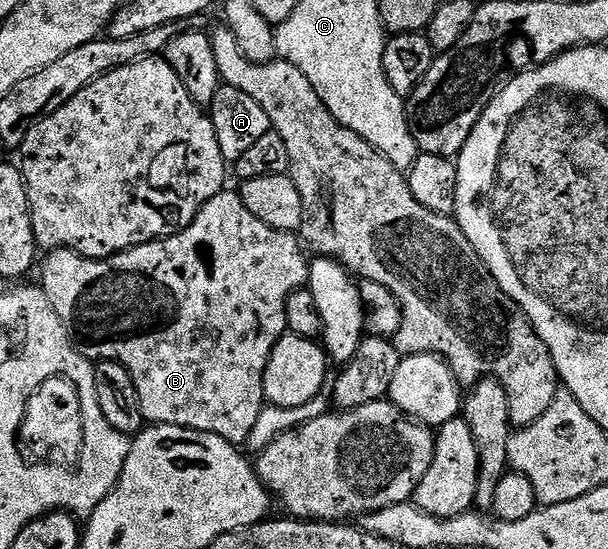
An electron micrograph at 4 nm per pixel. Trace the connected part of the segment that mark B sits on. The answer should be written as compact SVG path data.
M225 189L219 191L210 201L204 203L204 208L196 215L196 220L187 227L184 231L180 231L176 235L171 235L169 239L157 239L154 243L143 243L140 247L131 247L129 251L119 251L117 255L111 255L109 259L87 259L73 251L49 251L43 256L42 266L39 268L40 279L38 279L39 286L43 287L46 297L50 301L50 305L54 309L54 313L58 313L58 317L62 317L62 325L67 327L68 334L72 336L73 340L82 348L85 355L93 361L102 359L112 359L115 363L121 365L132 374L134 385L138 389L138 401L140 408L144 414L145 420L152 425L163 425L165 427L192 427L195 431L205 431L206 433L214 433L218 437L222 437L227 443L234 443L237 445L244 445L244 442L252 435L252 430L256 427L256 422L260 419L260 414L266 408L266 400L264 397L264 374L266 373L266 365L270 361L270 353L274 349L274 345L281 339L288 331L286 325L286 301L290 297L290 293L297 291L299 287L305 286L308 283L308 269L310 266L309 256L304 256L305 248L302 246L301 240L295 234L287 231L279 231L270 225L266 225L254 217L254 213L250 213L250 209L246 209L246 205L239 197L235 190Z

